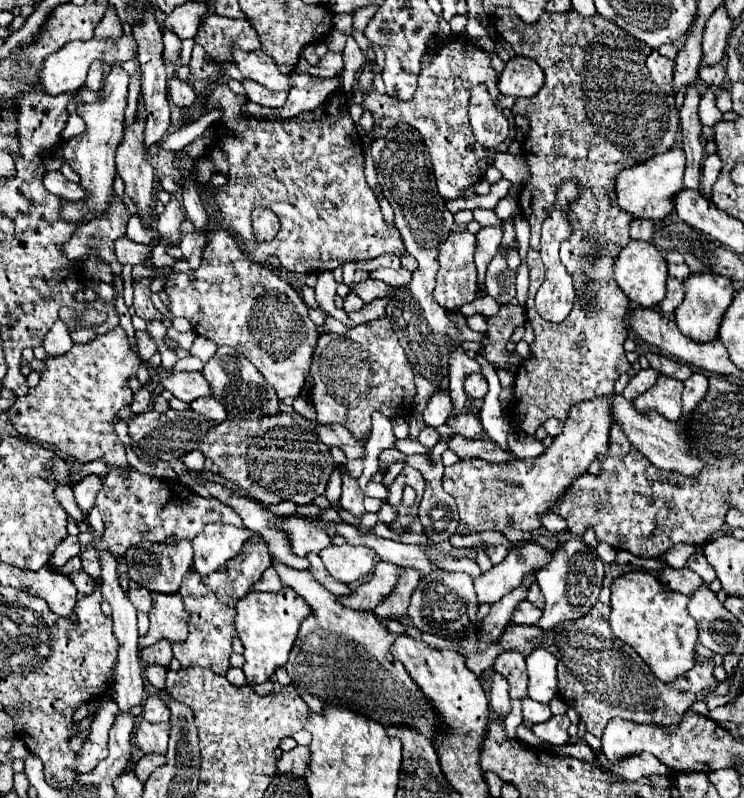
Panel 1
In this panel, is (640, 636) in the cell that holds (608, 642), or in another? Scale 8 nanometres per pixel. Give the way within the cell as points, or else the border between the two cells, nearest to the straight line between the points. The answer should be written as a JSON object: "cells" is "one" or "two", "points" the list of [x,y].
{"cells":"two","points":[[610,604],[609,626],[613,634],[619,640],[629,644],[661,682],[672,682],[679,678],[679,676],[686,674],[693,668],[696,655]]}

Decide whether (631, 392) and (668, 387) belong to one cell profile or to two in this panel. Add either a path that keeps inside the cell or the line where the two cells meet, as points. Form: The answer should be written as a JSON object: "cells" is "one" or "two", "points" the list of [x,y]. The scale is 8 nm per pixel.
{"cells":"two","points":[[633,401],[636,400],[641,394],[647,392],[647,390],[650,390],[655,385],[655,382],[657,381],[657,378],[660,375]]}

